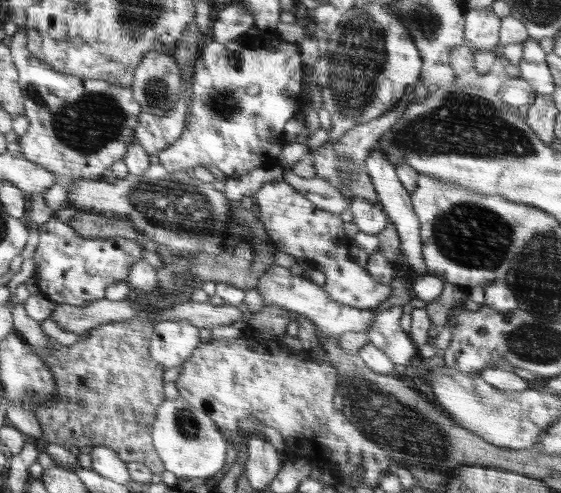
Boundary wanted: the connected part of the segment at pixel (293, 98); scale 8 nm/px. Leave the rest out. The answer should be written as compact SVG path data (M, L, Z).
M269 32L269 34L263 38L261 45L259 47L247 48L242 47L234 55L230 55L230 51L226 49L225 45L222 43L217 43L209 41L200 47L200 52L197 59L195 60L194 73L191 79L191 90L193 90L193 101L189 105L189 113L186 115L185 125L181 137L172 143L167 149L159 151L159 154L154 158L167 172L187 172L189 169L195 169L197 166L204 167L205 164L214 164L217 169L221 170L228 178L239 178L243 175L247 175L249 171L253 169L262 168L272 169L280 165L279 157L282 153L283 146L285 144L283 136L283 127L289 119L297 117L299 113L304 109L303 100L303 90L302 86L302 76L303 67L305 67L303 61L301 61L301 53L299 52L298 44L289 43L280 38L280 36L274 32Z

